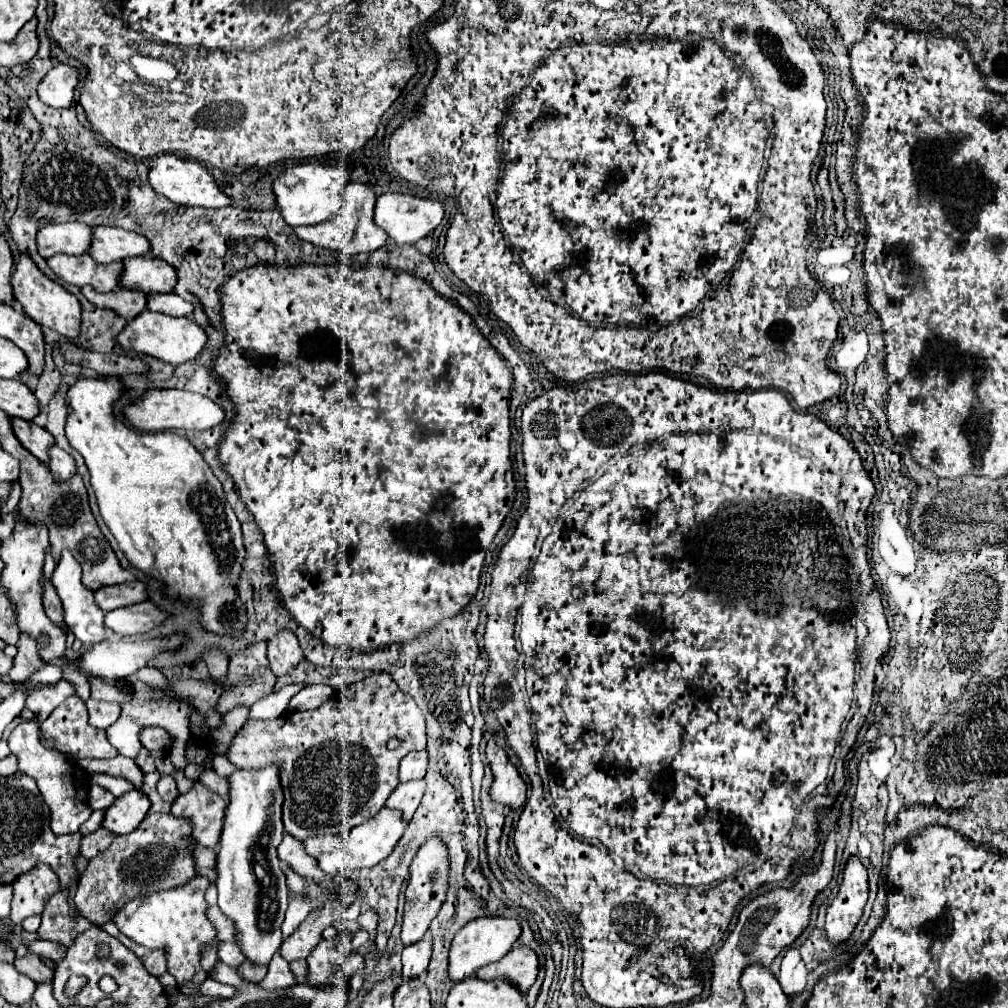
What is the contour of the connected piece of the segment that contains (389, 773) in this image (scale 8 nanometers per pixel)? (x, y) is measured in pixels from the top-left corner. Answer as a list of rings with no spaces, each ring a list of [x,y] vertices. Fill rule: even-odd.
[[[373,674],[361,682],[351,684],[343,692],[335,692],[327,702],[315,710],[299,712],[287,710],[273,720],[247,720],[245,726],[231,740],[225,756],[237,768],[261,768],[273,762],[281,764],[281,786],[285,794],[283,802],[283,824],[285,832],[299,842],[309,836],[325,836],[349,832],[351,828],[373,818],[391,792],[399,784],[399,762],[413,750],[423,750],[427,742],[425,716],[415,700],[401,692],[389,674]],[[391,738],[401,740],[395,750],[387,750]]]

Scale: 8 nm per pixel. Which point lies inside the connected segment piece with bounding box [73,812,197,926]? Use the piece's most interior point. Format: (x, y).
(158, 855)

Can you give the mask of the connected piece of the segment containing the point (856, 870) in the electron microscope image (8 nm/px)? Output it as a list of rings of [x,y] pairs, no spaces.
[[[849,858],[839,894],[827,908],[825,934],[831,944],[847,942],[867,902],[867,870],[859,858]]]

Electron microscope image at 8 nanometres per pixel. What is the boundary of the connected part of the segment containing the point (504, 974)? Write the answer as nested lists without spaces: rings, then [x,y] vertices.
[[[515,946],[507,956],[503,956],[499,962],[483,966],[479,972],[475,972],[483,980],[493,978],[505,978],[511,984],[519,986],[523,994],[529,992],[533,982],[537,980],[539,972],[539,958],[529,946]]]

